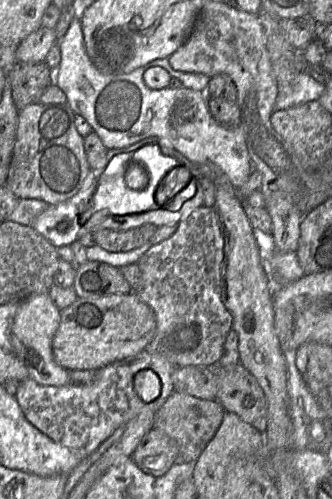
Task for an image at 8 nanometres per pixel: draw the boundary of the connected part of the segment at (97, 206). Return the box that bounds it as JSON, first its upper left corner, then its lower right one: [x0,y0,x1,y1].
[31,138,204,248]

